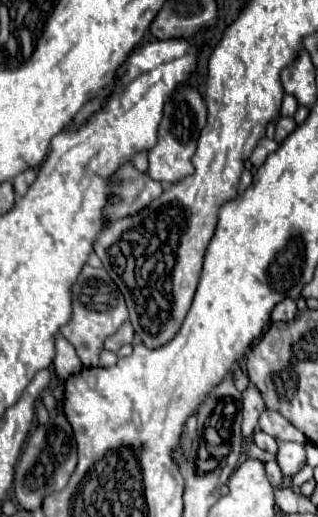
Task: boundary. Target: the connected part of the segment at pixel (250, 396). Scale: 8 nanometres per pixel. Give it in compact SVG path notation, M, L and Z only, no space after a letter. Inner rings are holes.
M248 387L244 393L244 421L242 421L242 439L250 439L252 433L254 433L254 427L258 425L258 417L260 413L266 409L264 407L264 401L258 393L256 387Z

